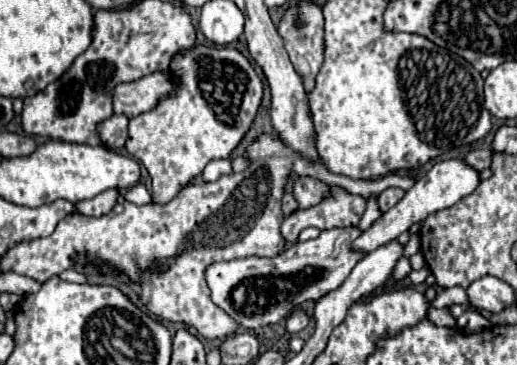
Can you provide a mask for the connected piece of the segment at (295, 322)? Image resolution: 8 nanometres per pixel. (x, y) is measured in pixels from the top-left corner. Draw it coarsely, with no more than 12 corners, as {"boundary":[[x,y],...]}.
{"boundary":[[294,311],[286,319],[286,329],[292,335],[308,325],[304,311]]}

